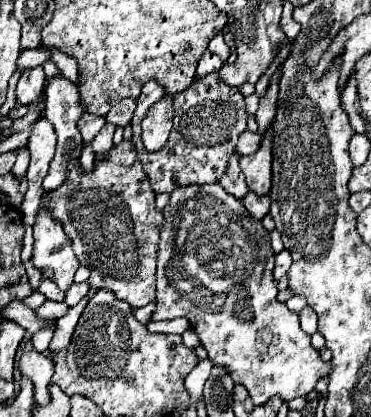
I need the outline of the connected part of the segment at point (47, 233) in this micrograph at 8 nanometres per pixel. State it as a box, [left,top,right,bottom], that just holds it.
[30,192,78,292]

